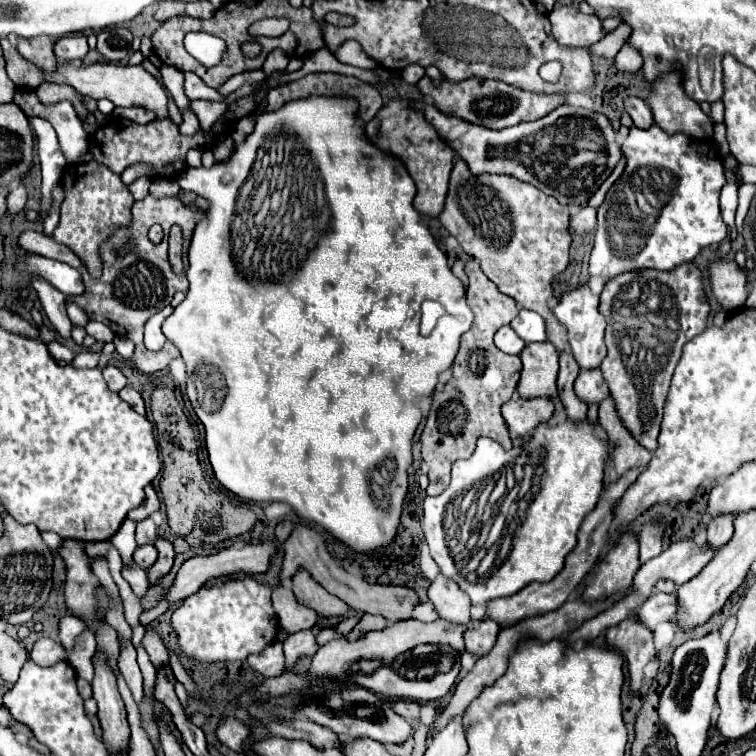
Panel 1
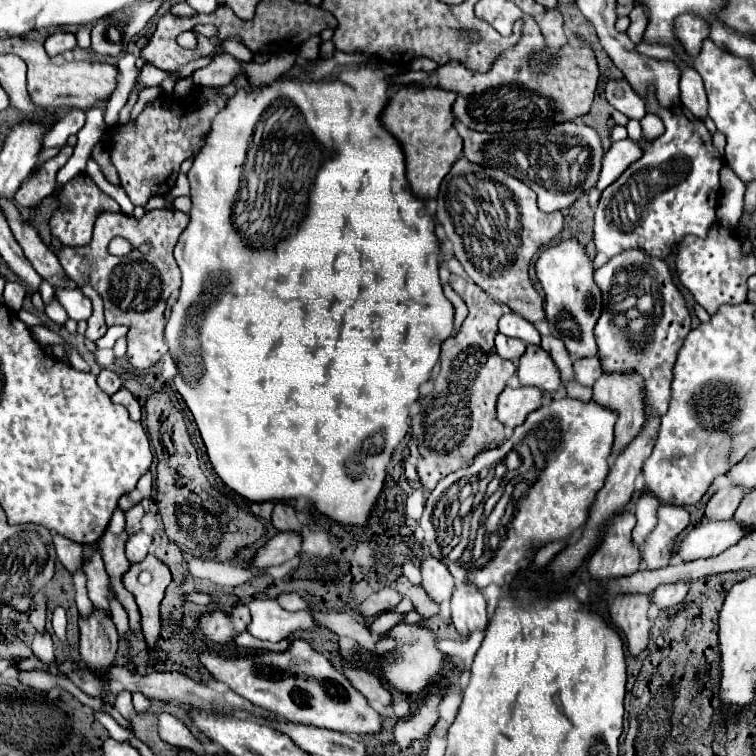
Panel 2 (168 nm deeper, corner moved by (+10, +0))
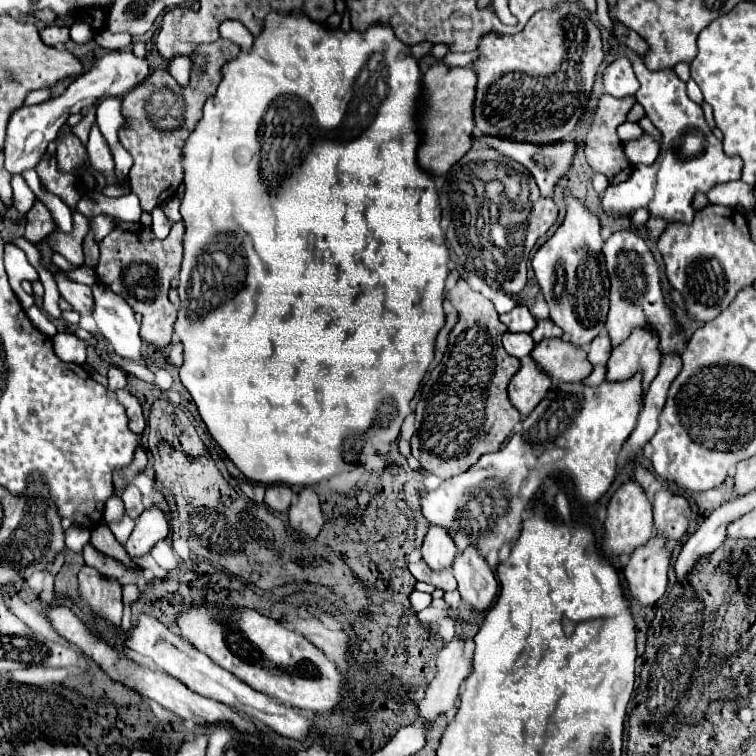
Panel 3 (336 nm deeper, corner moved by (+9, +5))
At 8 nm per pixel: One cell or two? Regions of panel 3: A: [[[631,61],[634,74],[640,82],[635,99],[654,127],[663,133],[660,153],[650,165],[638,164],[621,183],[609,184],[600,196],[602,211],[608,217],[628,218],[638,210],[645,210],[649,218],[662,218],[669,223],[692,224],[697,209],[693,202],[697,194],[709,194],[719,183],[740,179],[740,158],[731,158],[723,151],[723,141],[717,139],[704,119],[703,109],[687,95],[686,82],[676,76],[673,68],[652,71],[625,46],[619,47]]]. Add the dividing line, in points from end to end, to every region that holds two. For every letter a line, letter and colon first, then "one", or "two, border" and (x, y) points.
A: one

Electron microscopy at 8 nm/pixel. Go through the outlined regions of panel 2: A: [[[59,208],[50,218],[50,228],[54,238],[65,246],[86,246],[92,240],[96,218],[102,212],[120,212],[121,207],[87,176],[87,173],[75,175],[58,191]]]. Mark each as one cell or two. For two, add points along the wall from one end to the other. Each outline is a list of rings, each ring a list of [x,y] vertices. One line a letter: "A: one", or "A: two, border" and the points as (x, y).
A: one

